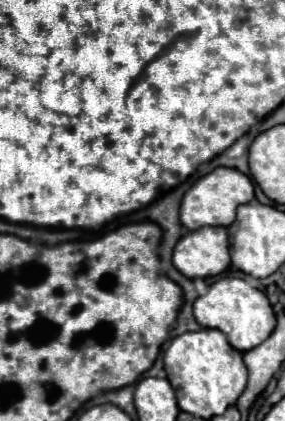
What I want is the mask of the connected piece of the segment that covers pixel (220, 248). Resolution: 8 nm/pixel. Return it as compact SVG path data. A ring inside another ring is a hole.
M201 227L179 239L173 265L189 279L215 277L229 267L229 235L225 227Z

